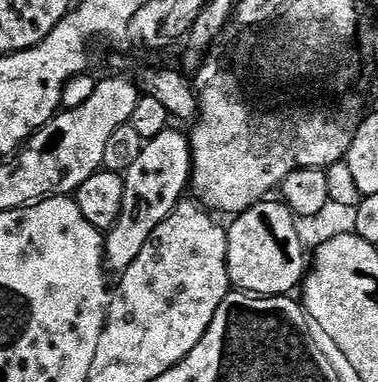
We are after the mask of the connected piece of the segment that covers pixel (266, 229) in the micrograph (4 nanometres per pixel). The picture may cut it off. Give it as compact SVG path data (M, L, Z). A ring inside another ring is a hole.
M281 201L270 202L255 203L231 222L234 224L229 224L226 264L231 284L239 292L286 297L297 283L299 286L303 282L308 259L302 256L302 239L298 236L299 224L294 212Z

